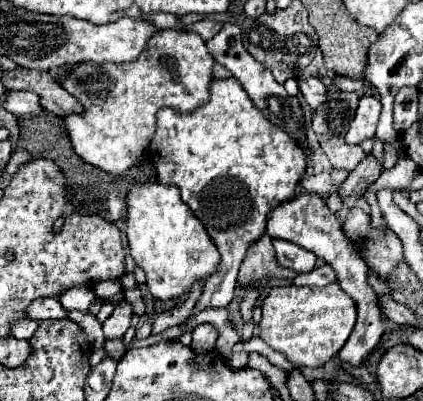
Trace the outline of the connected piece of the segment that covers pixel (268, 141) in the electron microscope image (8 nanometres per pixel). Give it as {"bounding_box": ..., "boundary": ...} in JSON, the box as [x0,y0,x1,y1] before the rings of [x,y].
{"bounding_box":[149,78,307,320],"boundary":[[[213,78],[209,100],[197,110],[159,110],[149,156],[159,182],[177,184],[183,202],[203,222],[221,254],[219,272],[205,282],[205,290],[187,320],[207,308],[227,308],[247,248],[265,234],[269,210],[295,196],[295,186],[307,164],[303,148],[253,106],[235,78]]]}

